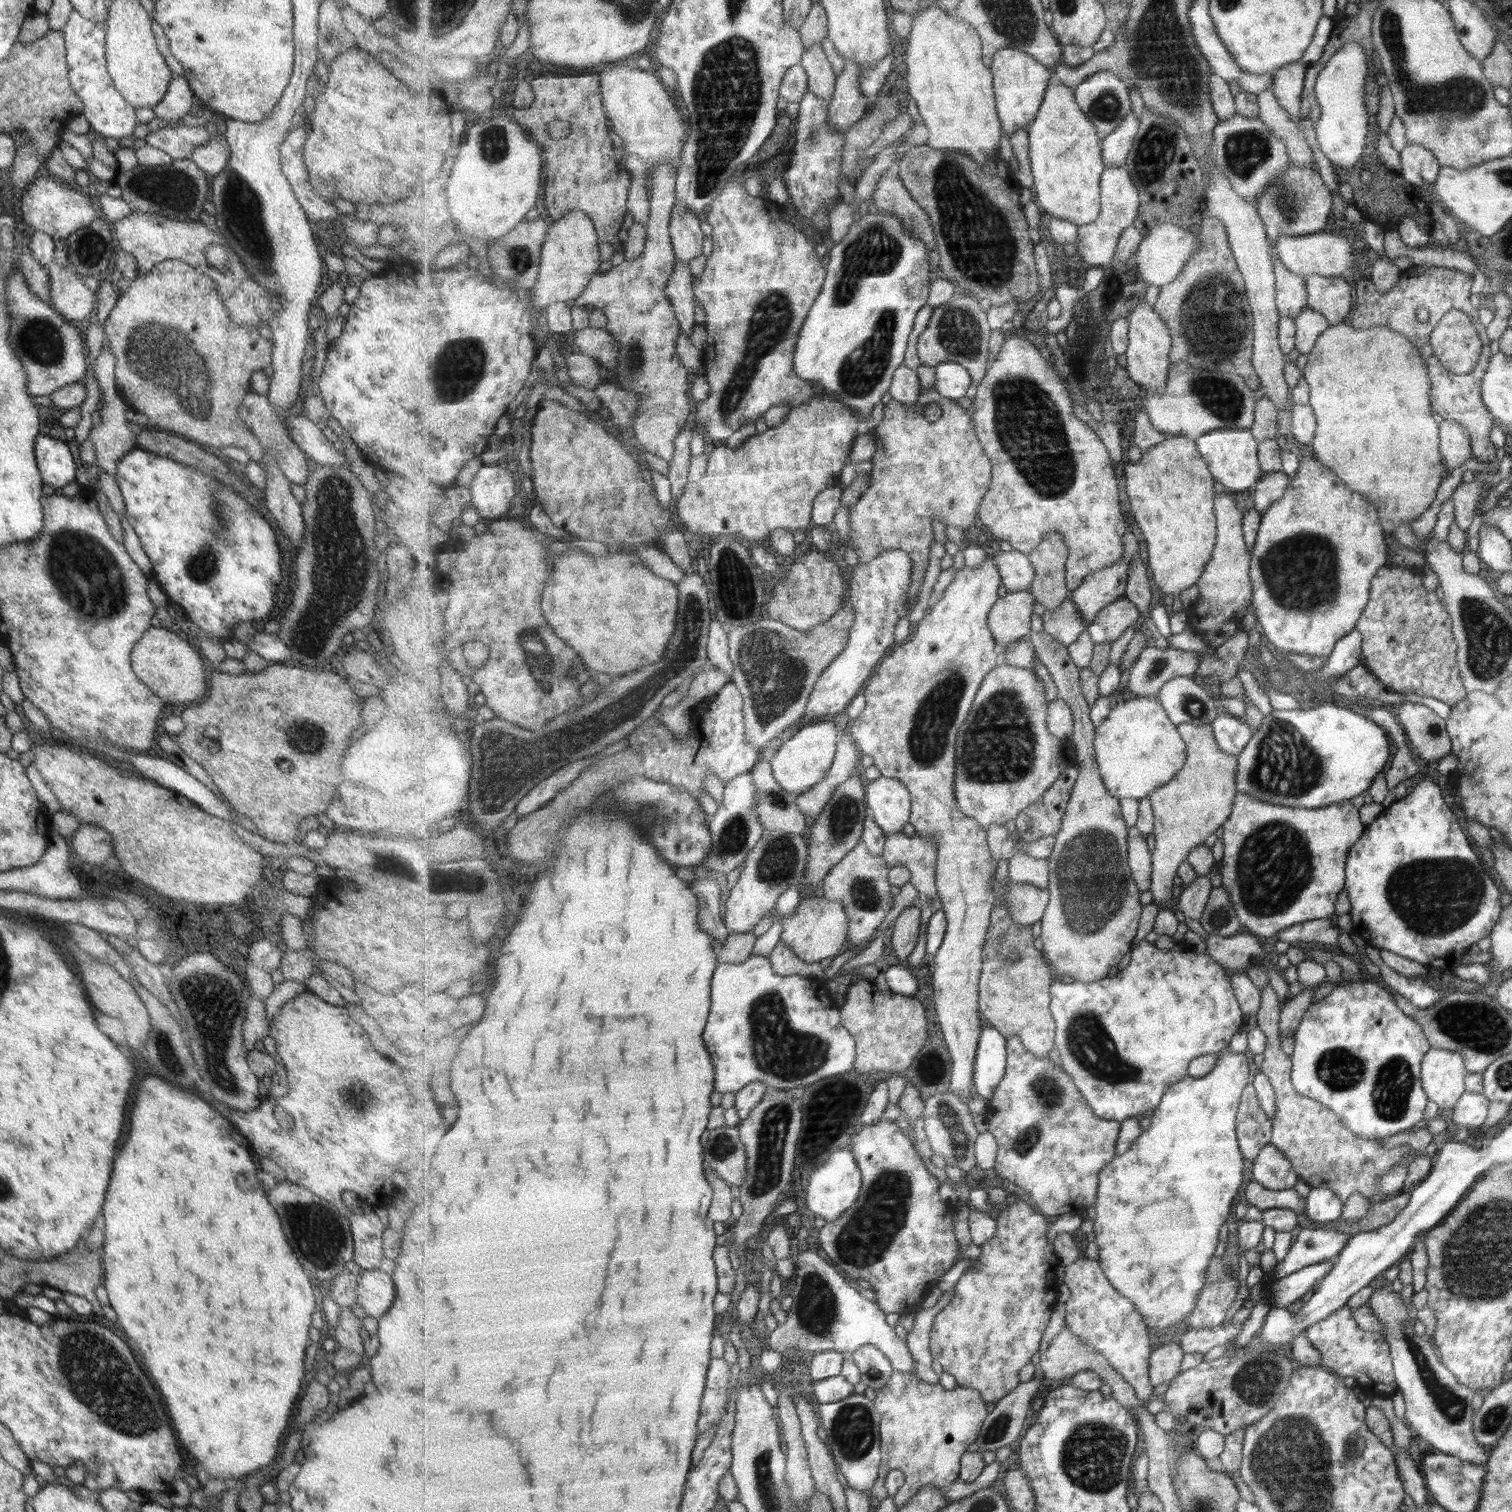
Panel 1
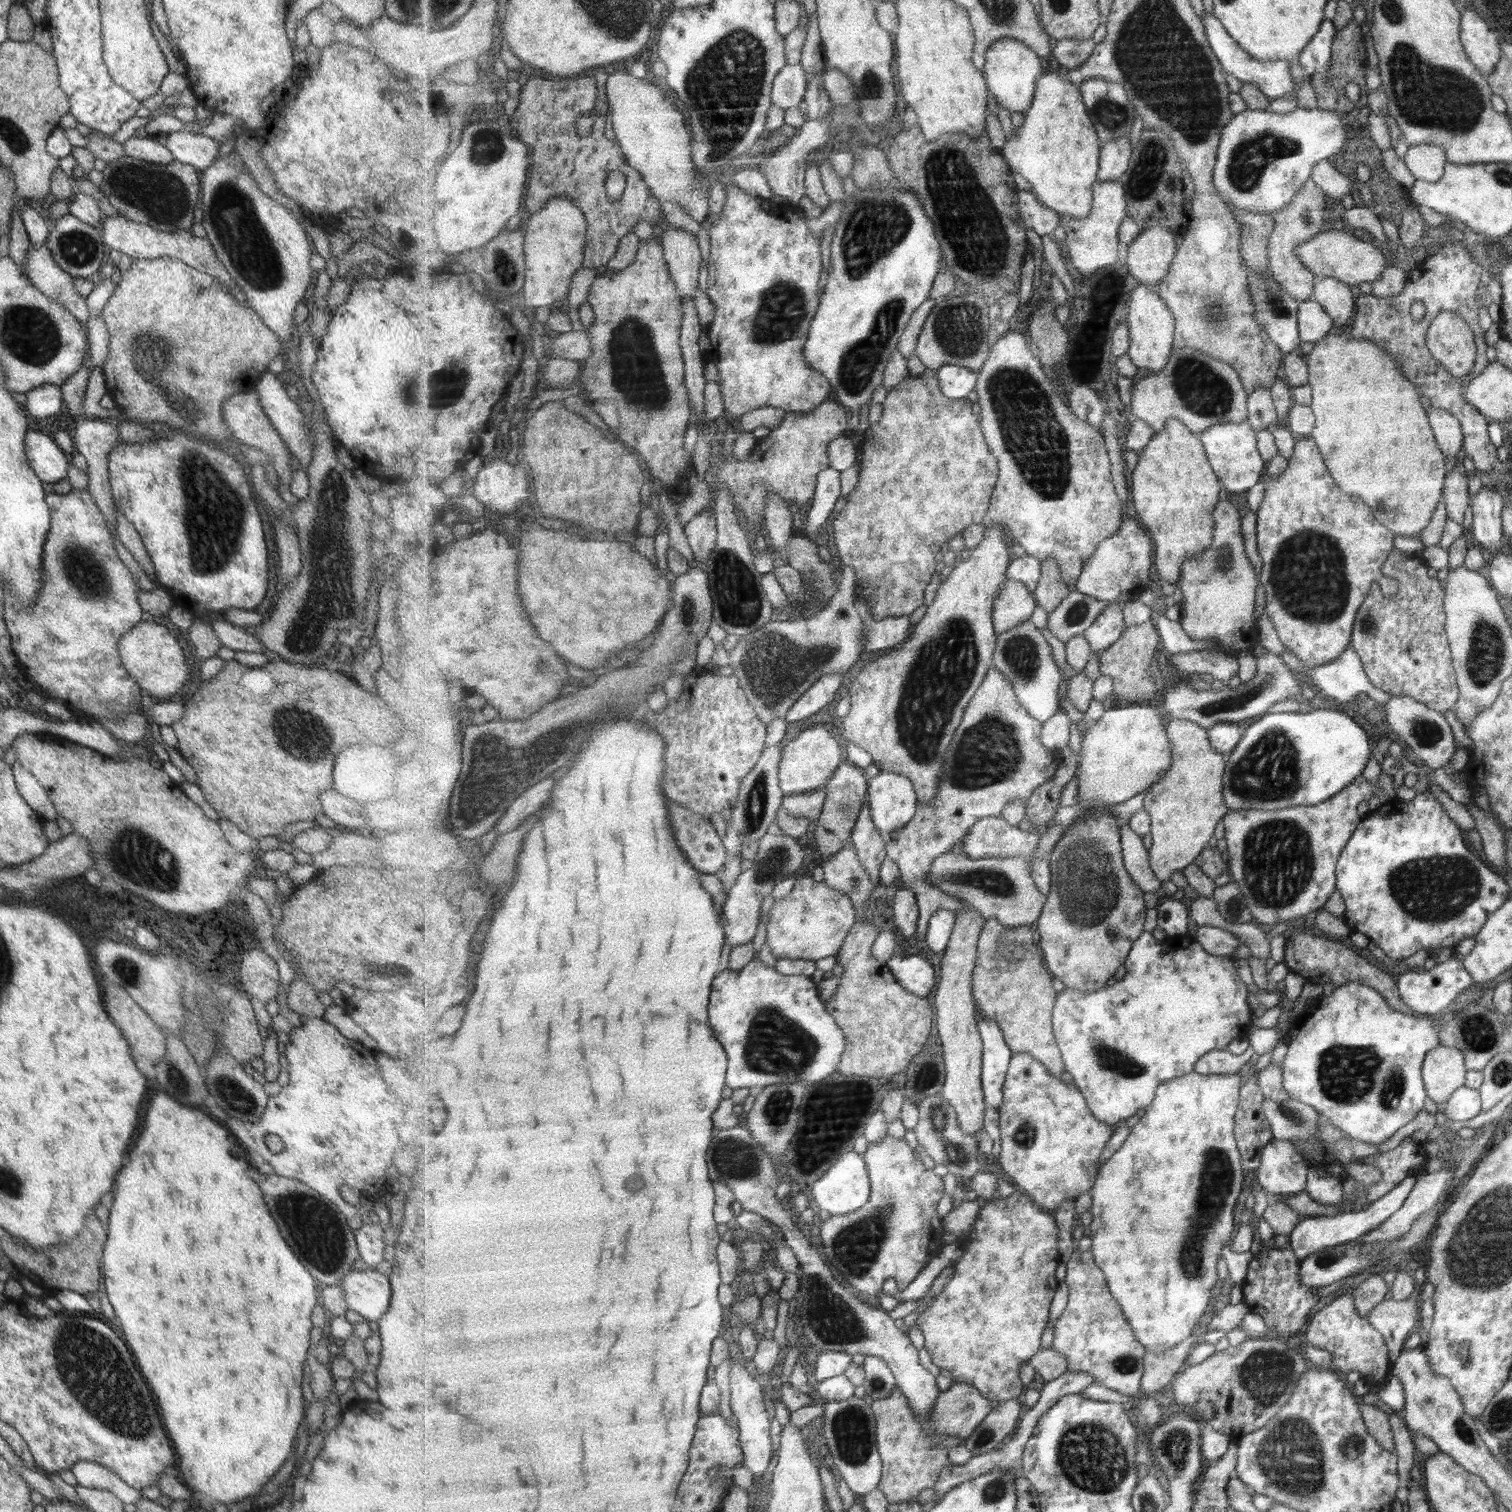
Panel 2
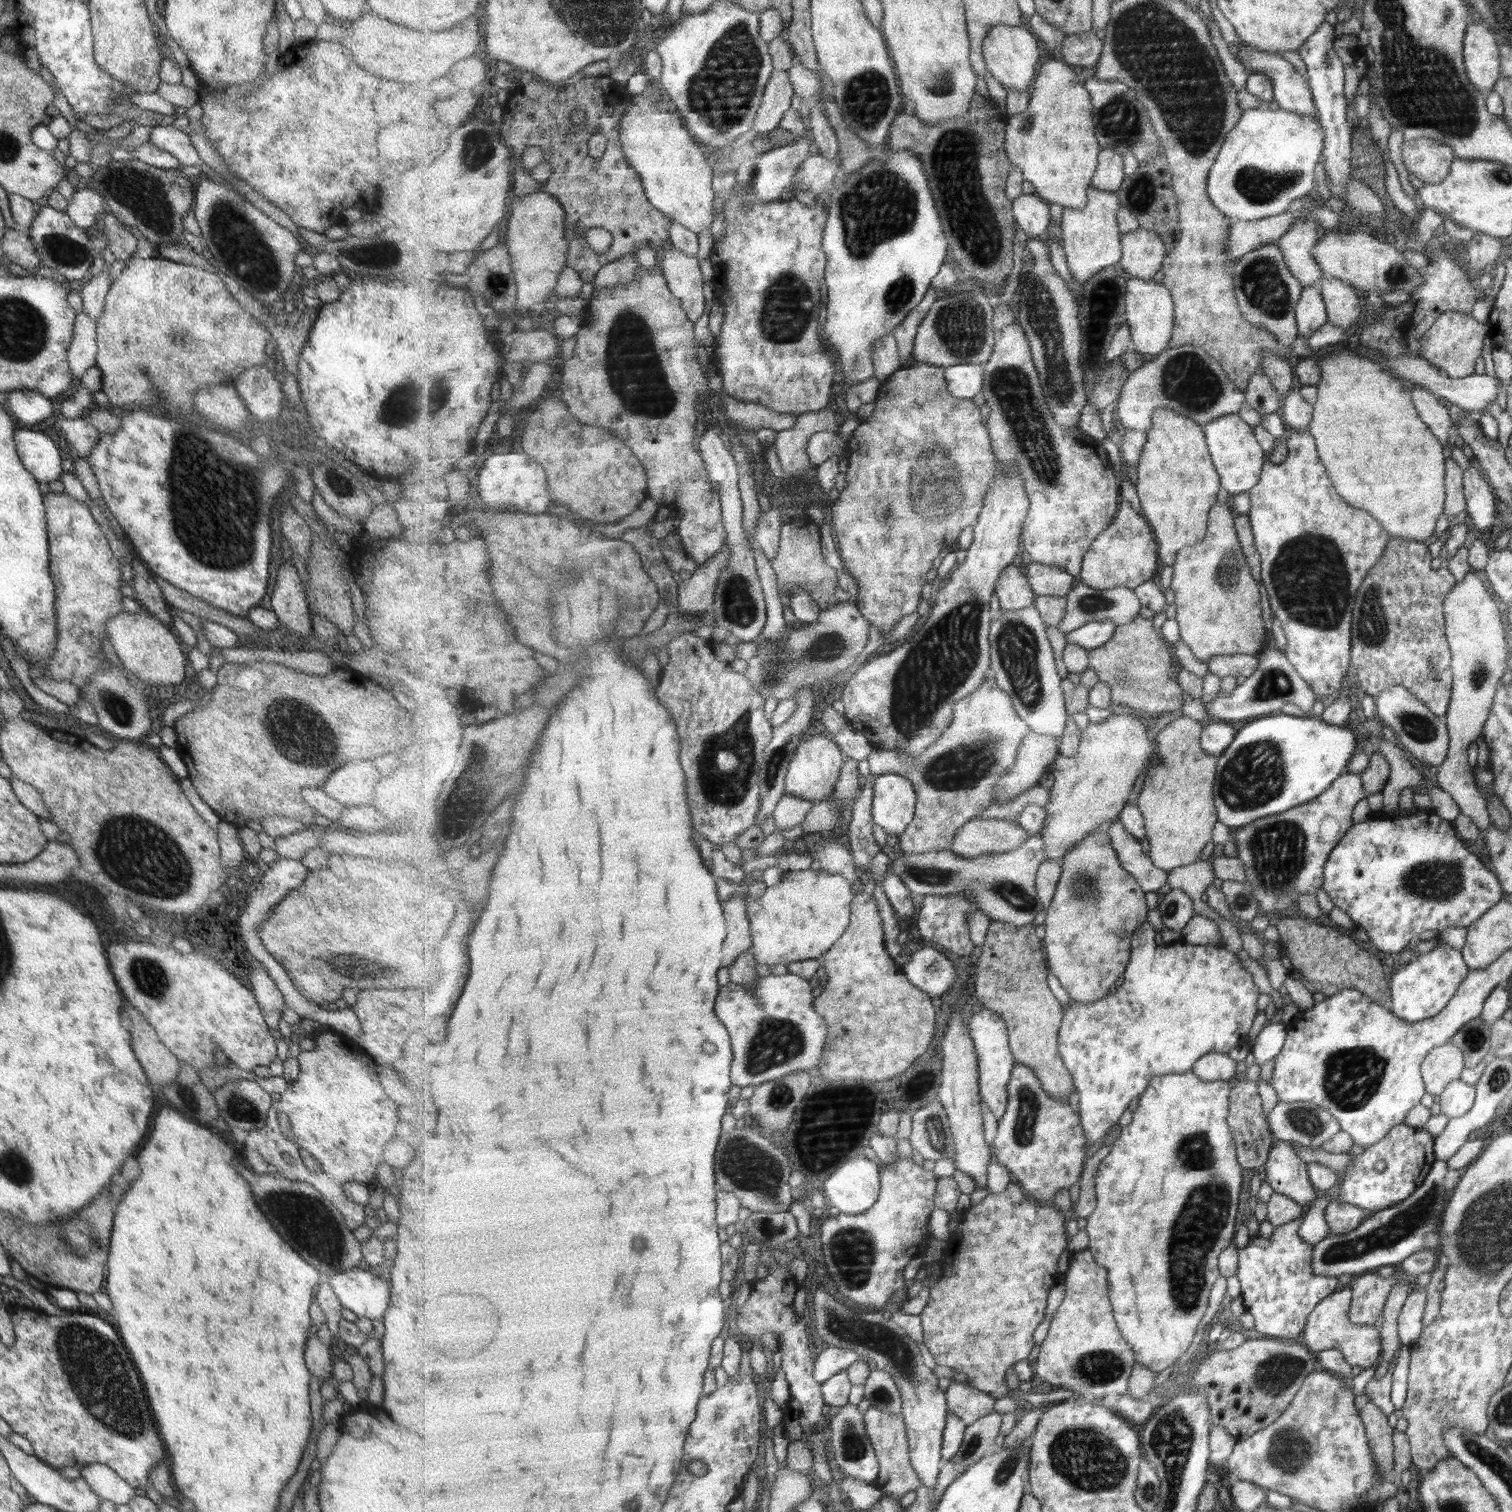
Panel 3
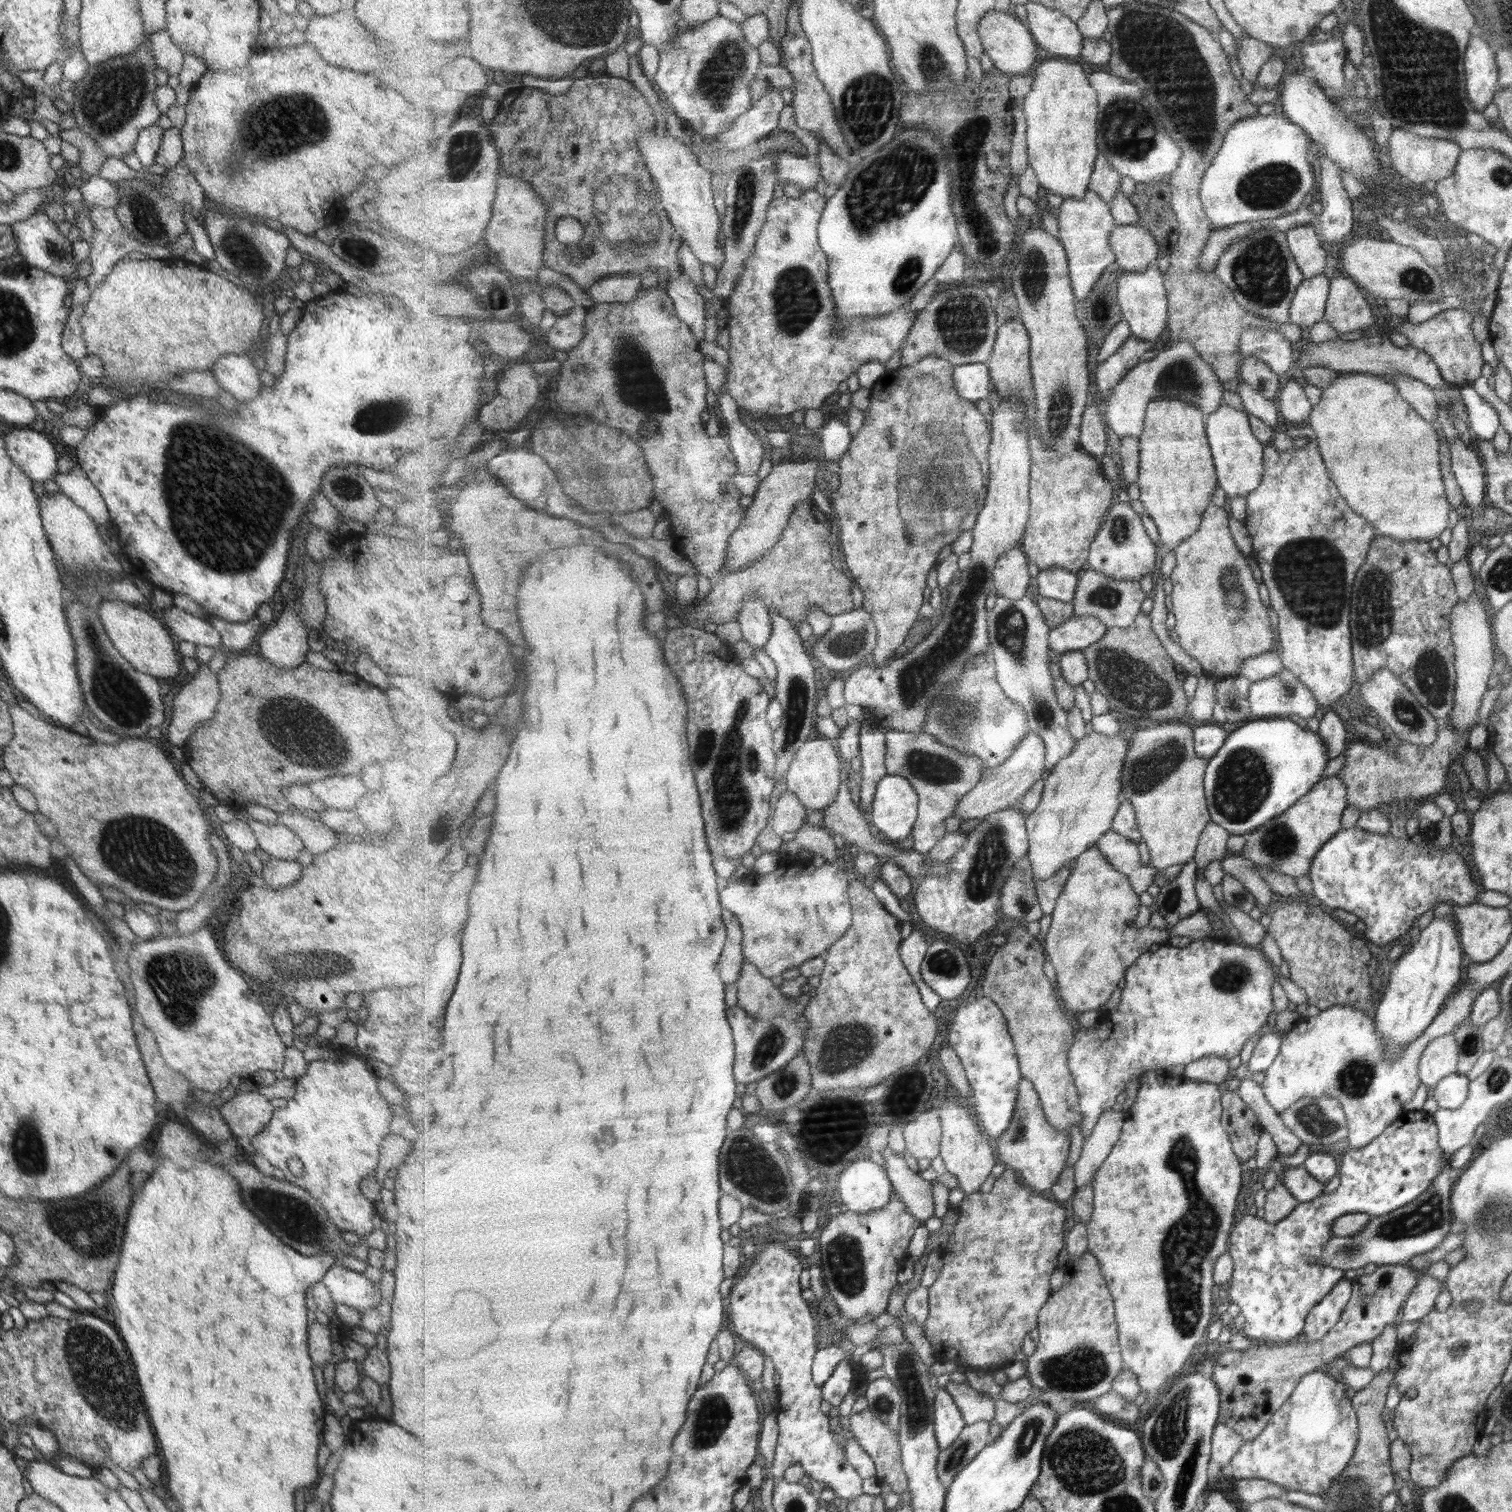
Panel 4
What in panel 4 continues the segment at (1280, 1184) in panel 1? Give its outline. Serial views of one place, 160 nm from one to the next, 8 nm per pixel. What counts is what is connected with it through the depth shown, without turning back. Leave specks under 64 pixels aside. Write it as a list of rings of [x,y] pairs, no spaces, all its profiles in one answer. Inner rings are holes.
[[[1283,1166],[1282,1185],[1297,1203],[1309,1202],[1322,1193],[1324,1183],[1313,1178],[1302,1166]]]

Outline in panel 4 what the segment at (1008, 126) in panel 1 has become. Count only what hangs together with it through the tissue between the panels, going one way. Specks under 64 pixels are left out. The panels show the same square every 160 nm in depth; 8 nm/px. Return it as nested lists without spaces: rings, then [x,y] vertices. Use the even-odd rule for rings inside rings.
[[[989,11],[980,22],[978,33],[982,37],[984,52],[991,58],[993,66],[1005,74],[1014,77],[1017,74],[1028,74],[1037,62],[1037,46],[1034,34],[1028,25],[1005,11]]]

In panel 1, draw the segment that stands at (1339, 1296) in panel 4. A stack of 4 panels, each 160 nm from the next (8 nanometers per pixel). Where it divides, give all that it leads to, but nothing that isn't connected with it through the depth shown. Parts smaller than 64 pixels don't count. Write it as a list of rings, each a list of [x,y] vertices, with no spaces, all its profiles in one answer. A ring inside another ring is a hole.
[[[1344,1305],[1327,1318],[1313,1322],[1304,1330],[1309,1345],[1319,1352],[1319,1367],[1341,1378],[1354,1378],[1363,1390],[1371,1390],[1374,1396],[1391,1396],[1396,1390],[1392,1363],[1383,1334],[1361,1330],[1351,1318],[1351,1310]]]

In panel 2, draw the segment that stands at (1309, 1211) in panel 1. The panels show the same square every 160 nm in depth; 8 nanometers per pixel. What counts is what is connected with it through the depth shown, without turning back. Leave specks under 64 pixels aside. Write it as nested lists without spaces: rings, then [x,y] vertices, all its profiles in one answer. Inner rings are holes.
[[[1311,1165],[1306,1172],[1303,1193],[1319,1204],[1338,1204],[1341,1201],[1342,1185],[1323,1167]]]

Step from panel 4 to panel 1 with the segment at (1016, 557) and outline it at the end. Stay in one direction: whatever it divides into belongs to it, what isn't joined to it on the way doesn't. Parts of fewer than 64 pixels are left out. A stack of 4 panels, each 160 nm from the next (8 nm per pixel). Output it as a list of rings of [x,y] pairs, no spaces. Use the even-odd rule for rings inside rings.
[[[1030,591],[1007,592],[991,609],[991,633],[1006,646],[1031,633],[1031,616],[1036,598]]]

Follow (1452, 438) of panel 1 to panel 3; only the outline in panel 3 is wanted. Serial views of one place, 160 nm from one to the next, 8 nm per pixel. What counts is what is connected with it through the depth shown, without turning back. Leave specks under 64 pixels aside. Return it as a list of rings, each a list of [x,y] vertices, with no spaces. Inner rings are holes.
[[[1419,385],[1413,386],[1410,392],[1411,404],[1419,420],[1427,425],[1434,437],[1447,447],[1447,435],[1450,427],[1449,412],[1442,401],[1432,392]]]

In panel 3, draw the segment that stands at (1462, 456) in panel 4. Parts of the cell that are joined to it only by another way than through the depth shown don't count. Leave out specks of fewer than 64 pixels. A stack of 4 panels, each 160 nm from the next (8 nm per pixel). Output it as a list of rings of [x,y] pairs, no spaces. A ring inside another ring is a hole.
[[[1472,461],[1469,469],[1461,472],[1461,488],[1465,511],[1474,524],[1477,534],[1487,532],[1495,520],[1494,494],[1482,472]]]

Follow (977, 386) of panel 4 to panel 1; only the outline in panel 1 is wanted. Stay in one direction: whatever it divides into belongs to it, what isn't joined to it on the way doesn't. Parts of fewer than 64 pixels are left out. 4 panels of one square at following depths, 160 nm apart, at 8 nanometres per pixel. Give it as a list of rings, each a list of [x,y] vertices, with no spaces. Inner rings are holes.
[[[943,362],[936,367],[937,381],[934,385],[943,396],[952,399],[963,398],[973,378],[967,368],[958,362]]]

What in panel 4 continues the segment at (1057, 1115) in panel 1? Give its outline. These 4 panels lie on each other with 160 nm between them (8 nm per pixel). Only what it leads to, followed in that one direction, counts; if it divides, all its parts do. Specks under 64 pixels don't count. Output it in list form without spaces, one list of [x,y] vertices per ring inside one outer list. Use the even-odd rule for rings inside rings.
[[[1023,1077],[1018,1091],[1018,1106],[1015,1108],[1010,1128],[996,1140],[1000,1162],[1020,1173],[1032,1189],[1049,1193],[1069,1162],[1071,1137],[1068,1132],[1057,1130],[1049,1122],[1034,1083]]]

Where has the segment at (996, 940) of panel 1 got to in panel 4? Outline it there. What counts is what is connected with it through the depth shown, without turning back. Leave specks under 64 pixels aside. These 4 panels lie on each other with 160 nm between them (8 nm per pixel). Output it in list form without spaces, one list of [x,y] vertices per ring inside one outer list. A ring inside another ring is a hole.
[[[1017,923],[1010,930],[1006,943],[997,946],[996,953],[987,967],[987,974],[985,974],[985,980],[983,980],[983,990],[985,990],[985,997],[993,998],[1002,1007],[1018,1051],[1022,1076],[1034,1083],[1035,1090],[1038,1090],[1040,1094],[1040,1100],[1049,1122],[1057,1130],[1068,1133],[1073,1128],[1073,1124],[1076,1124],[1079,1131],[1082,1132],[1082,1122],[1085,1118],[1083,1118],[1080,1108],[1078,1087],[1069,1065],[1069,1052],[1074,1045],[1074,1034],[1076,1032],[1071,1026],[1069,1014],[1063,1012],[1061,1006],[1057,1004],[1055,990],[1053,990],[1049,978],[1043,972],[1043,964],[1048,961],[1045,952],[1046,947],[1043,948],[1041,942],[1029,933],[1026,925]]]

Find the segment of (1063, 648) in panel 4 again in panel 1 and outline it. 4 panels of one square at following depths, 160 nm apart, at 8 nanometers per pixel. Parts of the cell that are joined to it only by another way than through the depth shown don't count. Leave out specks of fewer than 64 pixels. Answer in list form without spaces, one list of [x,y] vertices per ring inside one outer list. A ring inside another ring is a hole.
[[[1127,597],[1118,598],[1101,613],[1095,621],[1089,625],[1088,633],[1092,636],[1095,644],[1111,643],[1121,638],[1127,628],[1133,627],[1141,618],[1141,613],[1134,602]]]

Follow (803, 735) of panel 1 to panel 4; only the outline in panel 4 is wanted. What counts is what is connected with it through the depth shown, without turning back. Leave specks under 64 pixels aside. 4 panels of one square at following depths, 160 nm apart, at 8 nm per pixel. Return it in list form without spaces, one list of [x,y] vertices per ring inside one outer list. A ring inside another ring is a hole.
[[[811,738],[798,750],[786,774],[786,788],[794,792],[808,808],[826,809],[837,797],[841,788],[841,760],[829,739]]]

